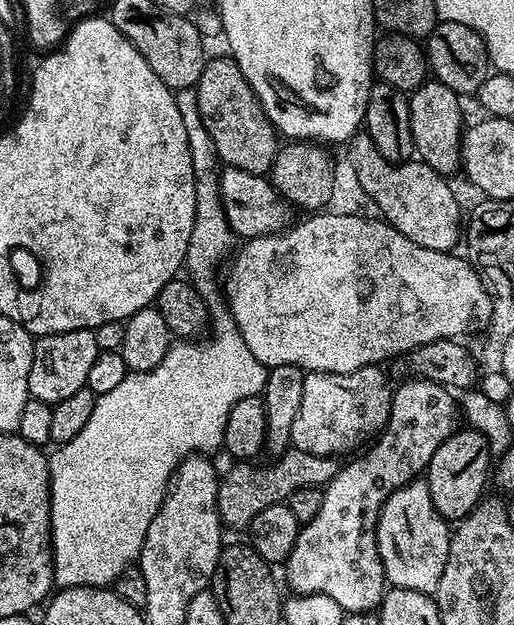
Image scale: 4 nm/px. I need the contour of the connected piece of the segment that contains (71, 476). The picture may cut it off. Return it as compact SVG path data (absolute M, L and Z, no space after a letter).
M178 90L176 91L177 103L179 104L179 116L183 116L183 128L187 128L187 144L191 148L191 164L195 172L195 196L197 203L195 204L195 224L191 232L191 244L189 251L185 257L187 270L190 270L192 281L197 287L197 291L201 293L205 300L205 305L209 307L209 316L211 319L211 333L204 340L177 340L169 347L167 356L163 356L163 360L155 368L151 368L147 372L127 372L123 376L123 381L111 388L111 392L103 392L97 395L97 403L91 411L91 420L87 420L87 425L83 427L83 432L79 432L79 436L75 436L75 440L71 440L67 444L56 447L52 453L48 455L49 460L49 519L51 520L51 544L53 545L53 580L58 587L72 588L74 586L100 586L109 588L116 583L117 578L127 569L130 569L140 559L141 549L143 548L143 540L147 536L147 528L151 524L151 520L155 520L155 512L159 512L159 508L165 499L165 492L169 489L169 479L177 473L178 466L181 462L190 456L209 456L212 450L220 451L225 444L225 429L227 428L227 416L231 416L231 408L235 408L235 404L239 404L239 400L247 400L248 398L256 398L264 391L265 381L269 375L269 370L262 362L255 360L255 356L251 352L251 348L247 348L247 344L243 340L243 336L239 332L239 328L235 324L233 315L227 305L226 299L217 291L217 282L213 279L213 273L217 270L217 265L221 261L230 257L231 251L235 246L235 235L230 230L225 213L221 207L221 189L217 183L219 177L219 159L215 152L215 144L211 140L211 136L207 136L207 128L203 128L203 120L199 116L199 108L197 107L197 91Z

